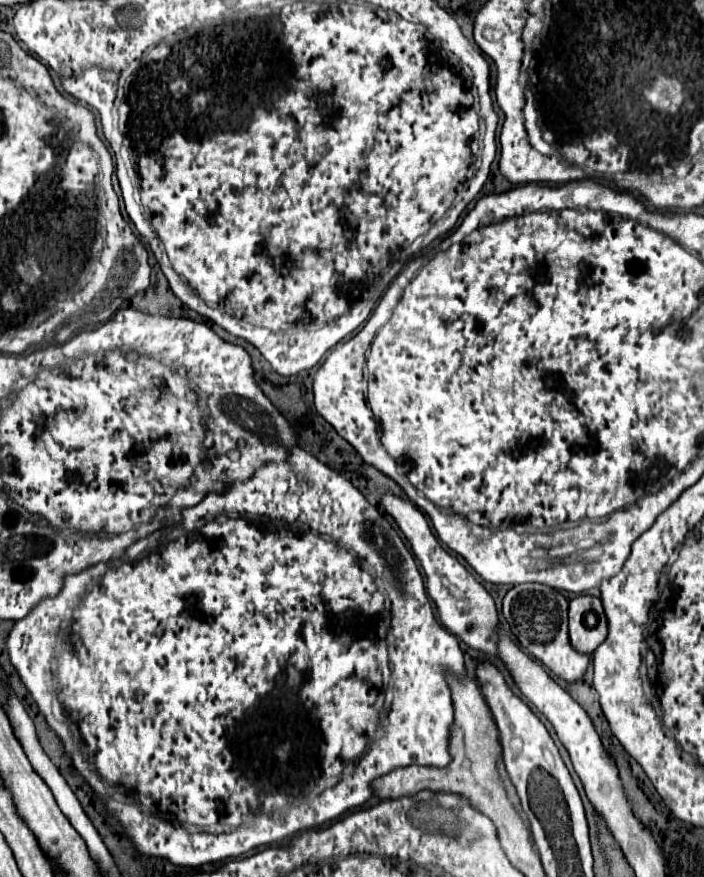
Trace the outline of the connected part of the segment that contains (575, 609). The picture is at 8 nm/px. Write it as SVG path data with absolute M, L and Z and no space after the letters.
M575 596L569 602L569 638L577 652L591 654L607 636L607 618L601 600Z

